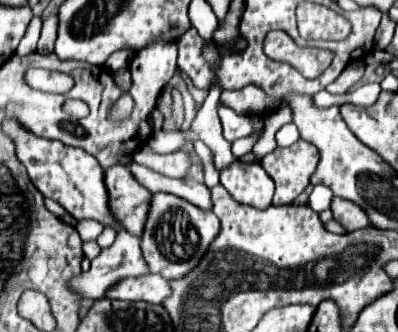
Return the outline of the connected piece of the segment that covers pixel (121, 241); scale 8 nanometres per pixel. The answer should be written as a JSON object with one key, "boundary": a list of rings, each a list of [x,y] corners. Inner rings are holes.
{"boundary":[[[119,231],[113,245],[107,249],[101,249],[101,253],[91,261],[91,269],[87,273],[81,273],[81,275],[69,279],[67,287],[75,289],[75,293],[83,293],[85,299],[99,299],[117,281],[121,281],[125,277],[139,277],[145,273],[149,273],[149,269],[139,253],[139,237],[133,237],[127,231]]]}

